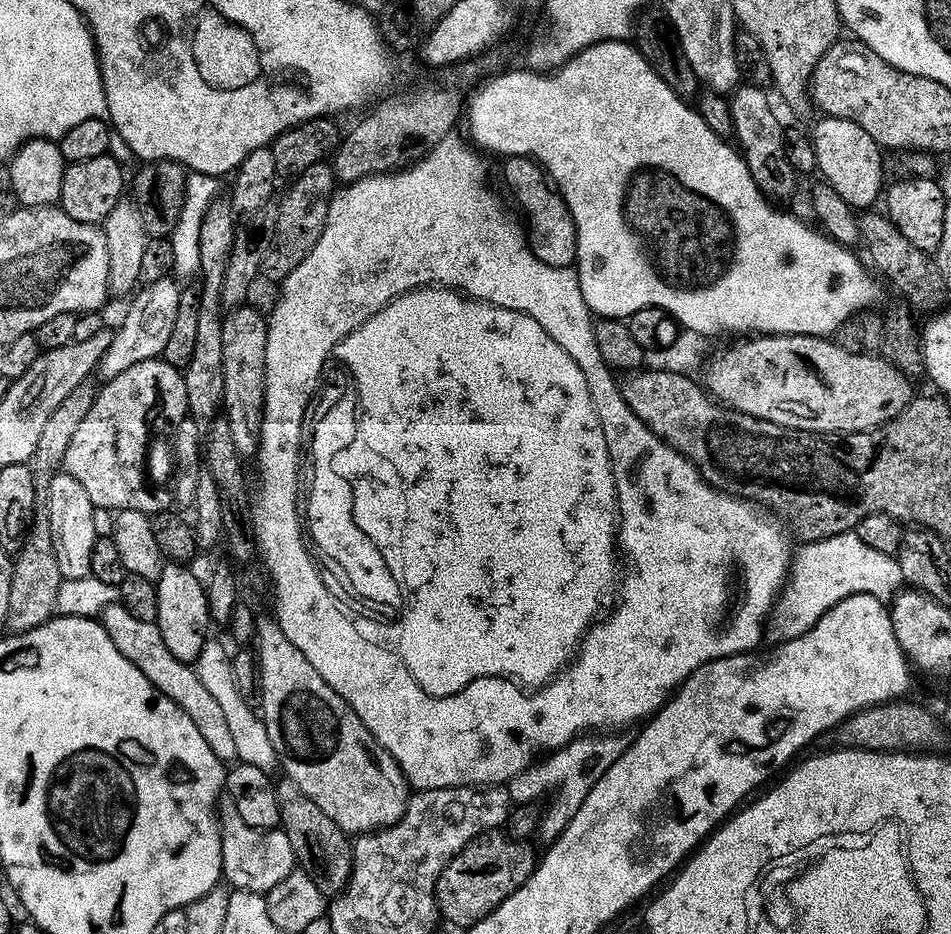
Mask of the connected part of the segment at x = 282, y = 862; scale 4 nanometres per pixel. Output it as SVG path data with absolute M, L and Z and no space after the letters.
M224 798L218 804L220 826L220 870L225 881L229 880L233 889L242 892L266 894L282 882L297 867L296 855L283 830L251 828L238 818L234 802Z

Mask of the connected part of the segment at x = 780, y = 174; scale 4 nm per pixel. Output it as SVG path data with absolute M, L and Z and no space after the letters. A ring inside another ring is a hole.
M743 83L734 88L729 97L729 108L733 137L751 177L760 188L760 192L767 198L779 202L788 199L796 188L797 173L786 161L785 151L782 149L785 125L781 123L774 112L770 100L763 87ZM737 140L737 141L736 141Z

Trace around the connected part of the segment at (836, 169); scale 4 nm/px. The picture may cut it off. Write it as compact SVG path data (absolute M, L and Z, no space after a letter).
M821 115L820 121L810 128L816 167L823 183L834 186L838 194L853 210L868 210L876 199L881 199L886 188L884 180L884 156L880 145L858 126L858 122L850 122L846 118L834 118Z

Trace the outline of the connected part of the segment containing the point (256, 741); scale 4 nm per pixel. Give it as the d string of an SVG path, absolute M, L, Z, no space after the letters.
M212 640L205 641L199 657L194 661L194 667L198 674L199 682L206 687L206 691L214 698L216 704L221 707L222 714L226 721L234 741L234 748L237 759L244 764L252 765L255 768L262 767L263 770L270 772L276 768L278 761L273 743L270 742L263 719L248 706L249 701L242 698L236 690L235 680L229 653L226 654L225 648L218 642Z

